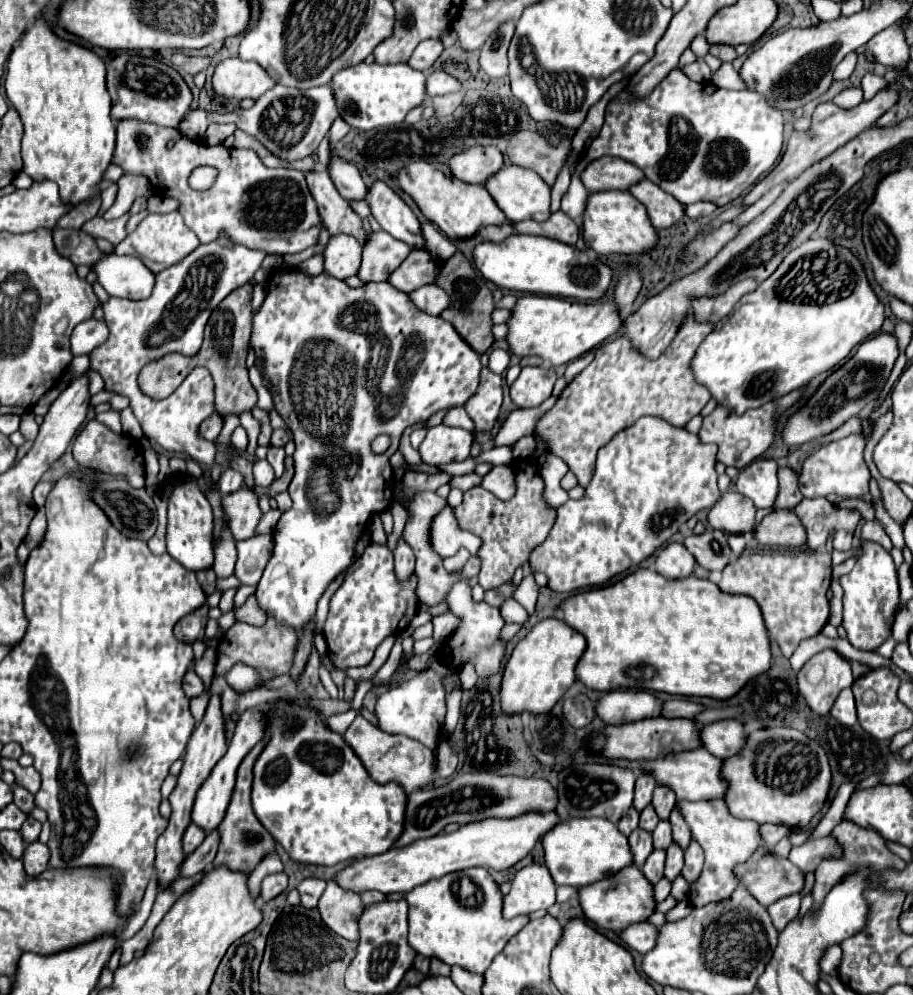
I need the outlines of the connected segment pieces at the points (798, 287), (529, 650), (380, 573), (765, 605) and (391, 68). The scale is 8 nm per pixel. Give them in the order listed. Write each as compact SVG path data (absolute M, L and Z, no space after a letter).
M813 238L813 240L807 240L805 244L801 244L801 246L795 248L793 252L789 252L789 254L783 258L783 262L779 264L779 268L777 268L767 280L763 280L763 282L757 286L757 290L745 294L745 296L735 304L733 312L735 312L735 314L725 316L725 318L715 326L715 330L701 342L701 346L699 346L699 350L697 350L695 358L693 358L691 368L693 368L695 380L701 382L701 384L705 384L719 404L727 406L729 410L733 410L733 412L737 412L737 414L743 414L743 412L749 410L749 408L759 408L759 406L763 406L763 404L767 404L767 402L771 402L771 400L775 400L775 398L781 398L781 396L789 394L791 390L797 390L797 388L809 384L811 378L815 378L817 374L823 374L823 372L833 370L835 366L839 366L841 362L845 362L845 360L849 358L849 354L851 354L851 350L853 350L855 346L859 346L859 344L861 344L863 340L867 340L869 336L877 334L877 332L881 330L881 326L883 326L883 320L885 320L885 316L883 316L883 304L879 302L879 298L875 296L875 292L871 290L861 262L855 258L853 252L849 252L849 248L837 246L837 244L833 244L831 240L827 240L827 238Z
M559 618L541 620L523 640L517 642L503 674L501 708L503 712L517 714L529 710L533 714L549 712L557 700L575 682L575 666L587 648L585 636L567 626Z
M369 544L363 556L347 570L341 588L331 598L331 608L323 626L323 634L333 666L345 672L347 668L369 664L375 648L389 634L399 634L401 630L405 630L417 610L419 598L415 572L401 582L393 570L391 550L381 544Z
M829 552L799 554L743 554L725 566L719 582L721 592L747 594L759 602L769 636L777 640L785 658L789 658L801 640L821 632L829 620L829 600L825 592L831 584Z
M357 64L343 68L331 78L333 98L337 102L339 116L357 130L381 128L385 124L401 124L409 110L423 104L425 96L425 74L413 70L409 64Z

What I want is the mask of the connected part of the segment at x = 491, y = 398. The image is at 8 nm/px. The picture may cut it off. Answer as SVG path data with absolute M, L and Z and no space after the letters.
M481 368L481 378L475 394L465 402L465 410L477 426L477 434L489 432L497 420L503 402L503 376Z

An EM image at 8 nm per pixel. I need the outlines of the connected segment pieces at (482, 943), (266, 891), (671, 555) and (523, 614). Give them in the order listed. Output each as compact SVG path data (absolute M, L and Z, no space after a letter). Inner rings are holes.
M469 868L463 872L453 872L449 876L429 880L427 884L421 884L413 888L413 892L405 894L405 900L409 902L409 946L421 956L439 958L449 966L461 966L463 970L475 974L483 974L493 962L493 958L505 948L505 944L529 922L529 916L517 916L517 924L507 924L507 920L503 920L501 916L503 894L485 868ZM465 886L473 888L473 892L463 894Z
M285 872L269 874L269 876L265 876L265 880L261 884L261 898L265 902L269 902L275 896L279 896L281 892L285 892L285 888L287 888L287 874Z
M673 542L673 544L667 544L659 552L659 556L655 560L655 568L667 580L681 580L681 578L687 578L693 574L695 558L683 544Z
M511 598L505 600L499 610L501 610L501 618L505 620L505 624L511 624L511 622L523 624L523 622L529 618L527 610L525 610L519 602L515 602L515 600L511 600Z

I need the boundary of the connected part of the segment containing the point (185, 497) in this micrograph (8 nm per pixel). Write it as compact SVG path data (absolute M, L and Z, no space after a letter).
M187 478L185 484L173 490L169 500L169 520L167 520L167 552L187 570L199 572L213 566L213 510L205 494L197 486L197 478Z

